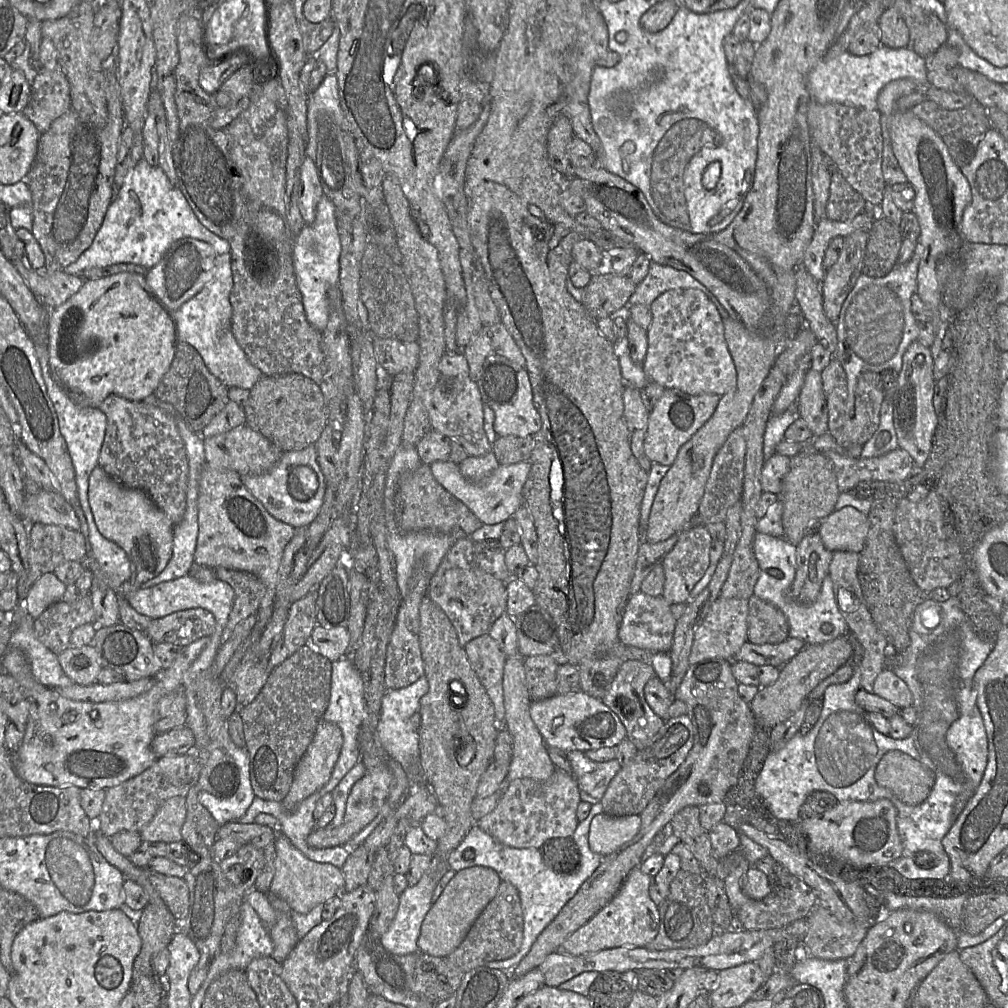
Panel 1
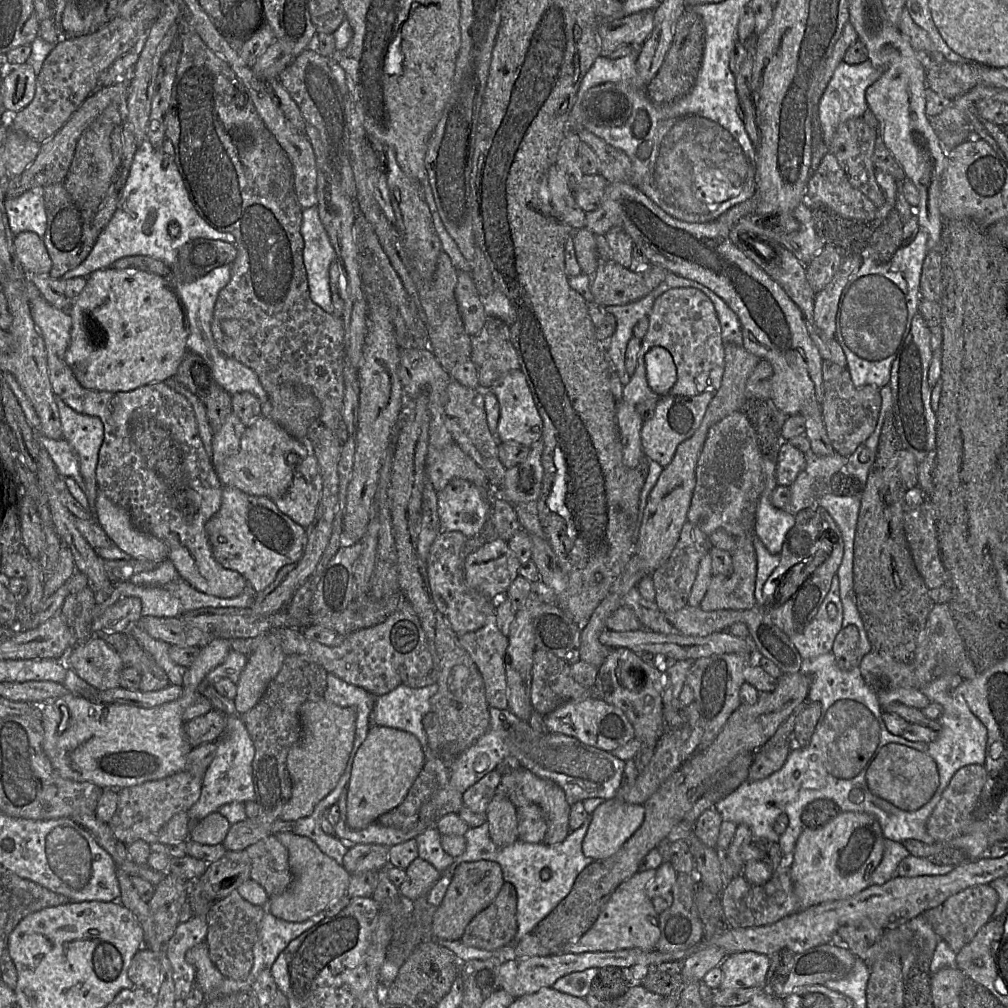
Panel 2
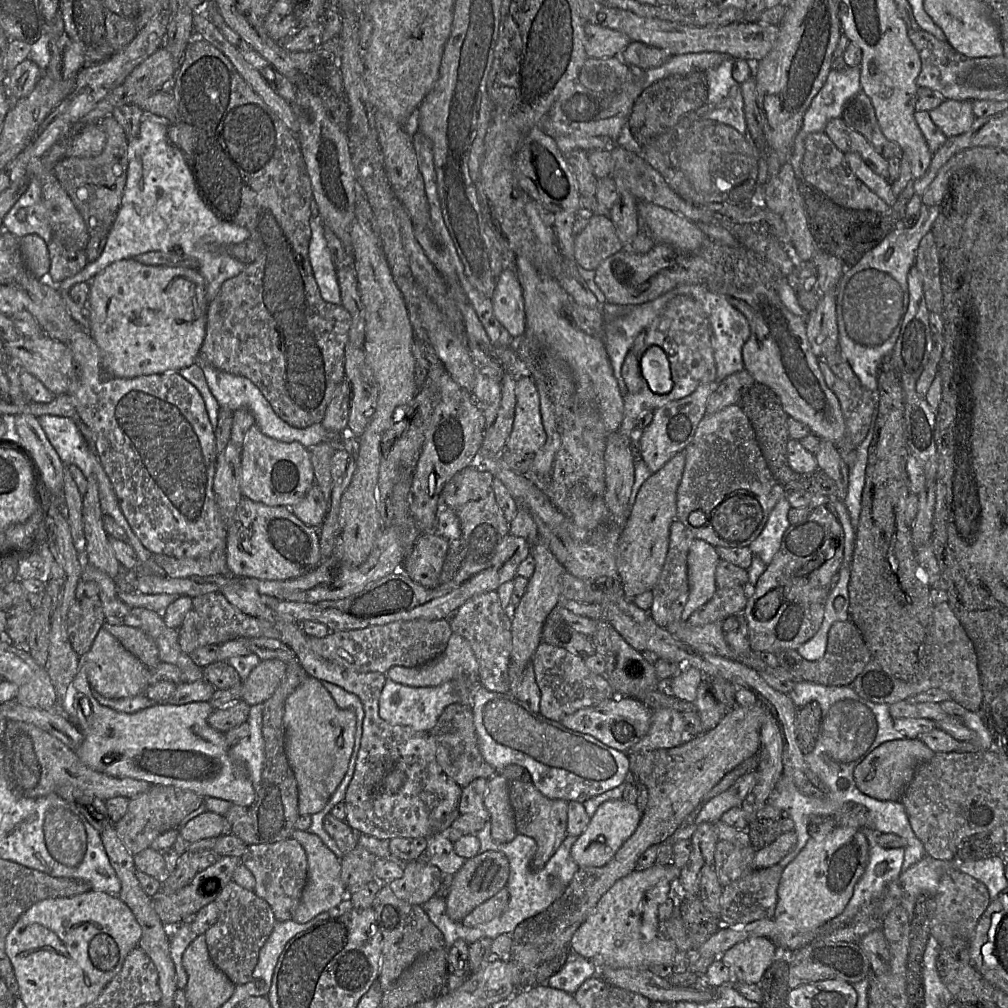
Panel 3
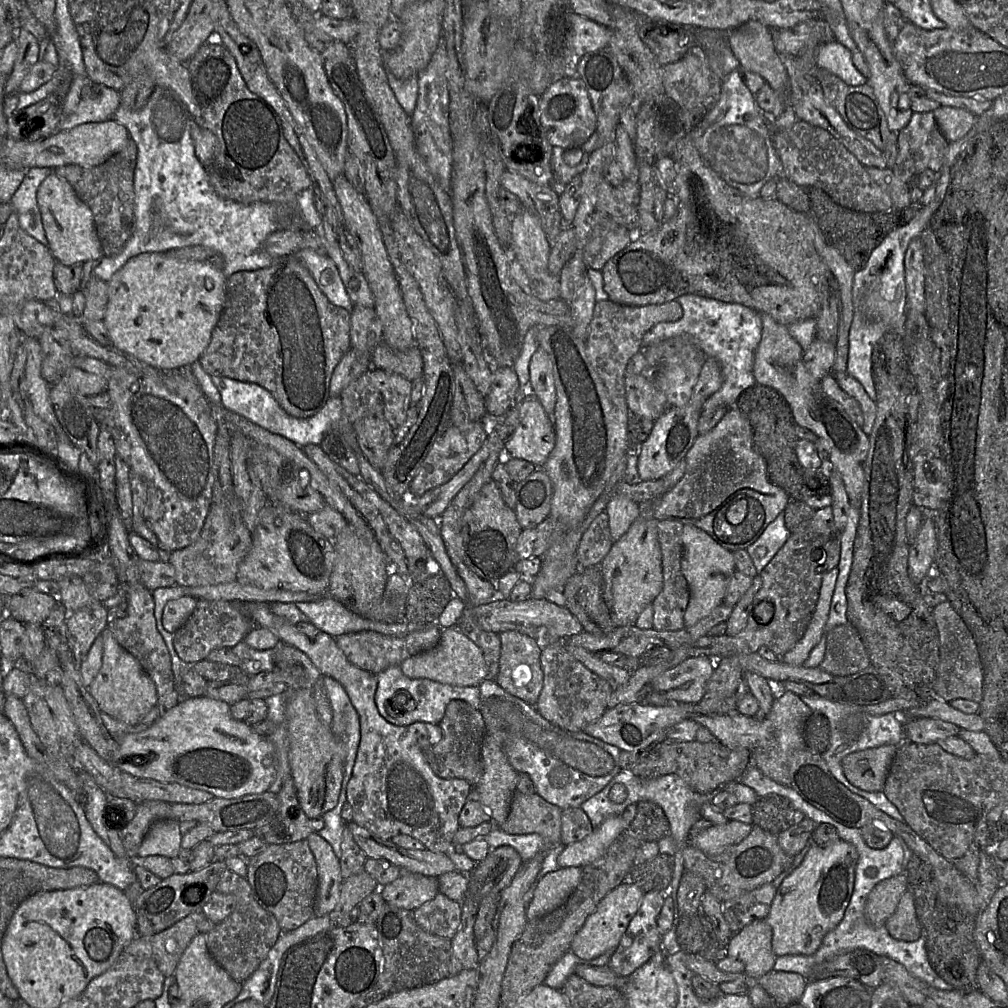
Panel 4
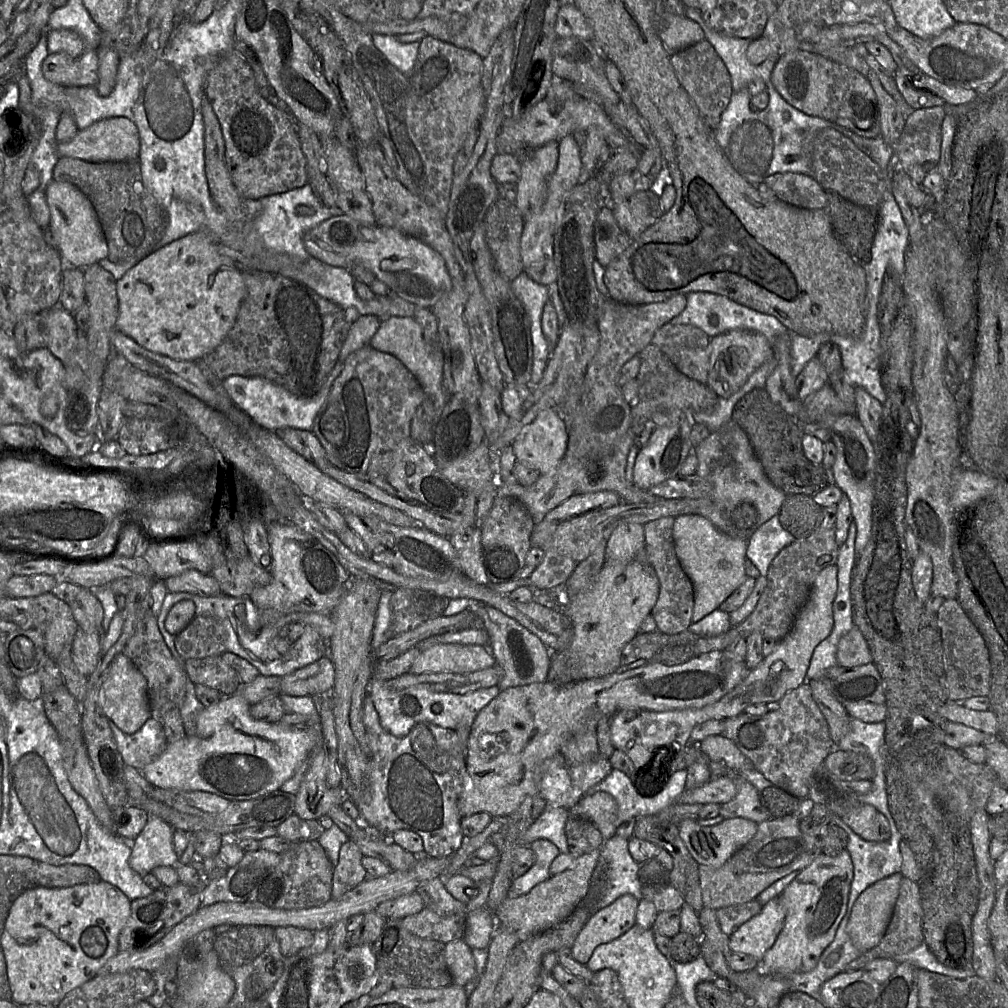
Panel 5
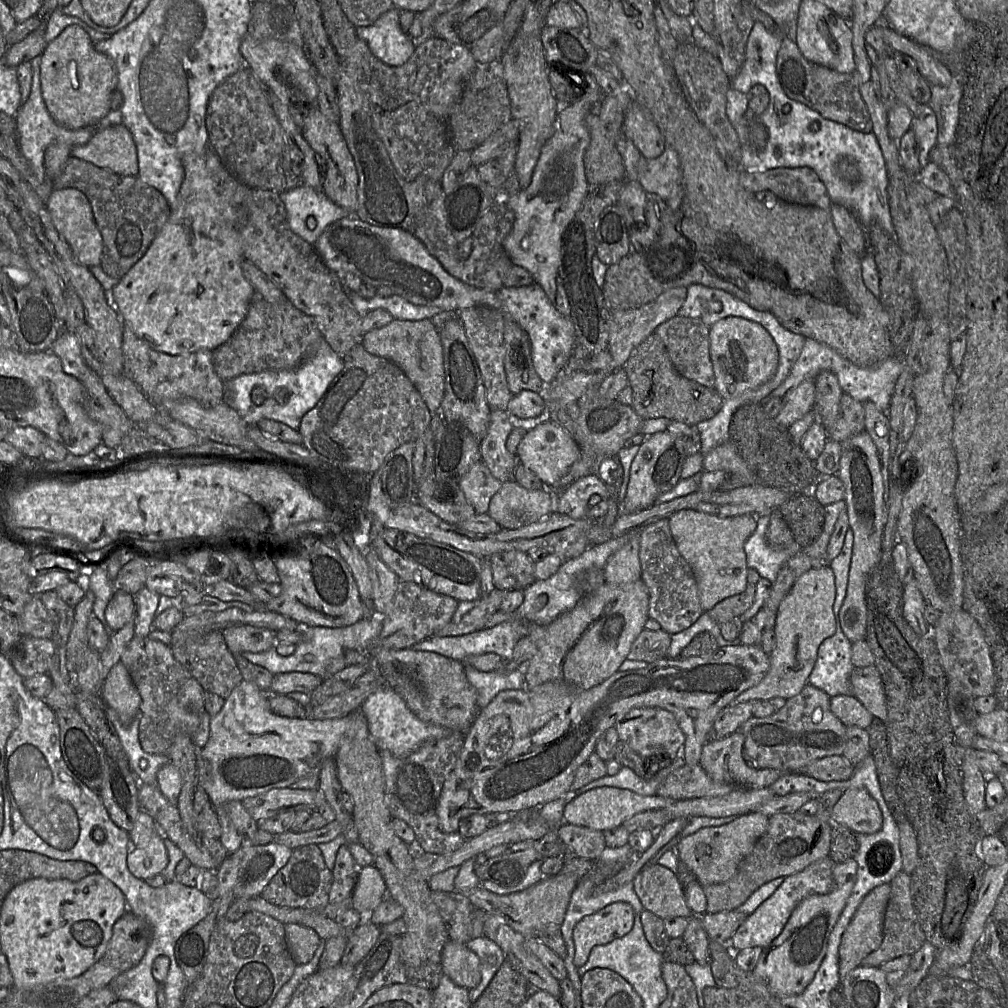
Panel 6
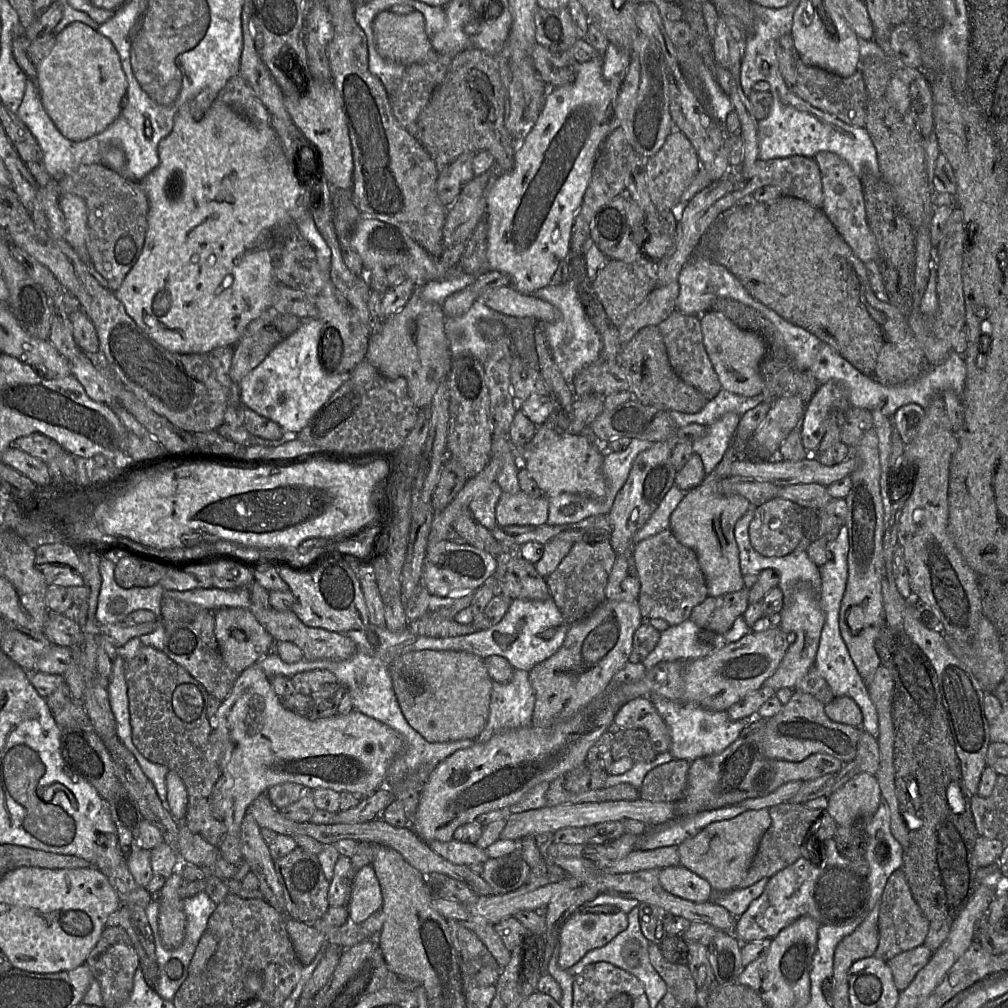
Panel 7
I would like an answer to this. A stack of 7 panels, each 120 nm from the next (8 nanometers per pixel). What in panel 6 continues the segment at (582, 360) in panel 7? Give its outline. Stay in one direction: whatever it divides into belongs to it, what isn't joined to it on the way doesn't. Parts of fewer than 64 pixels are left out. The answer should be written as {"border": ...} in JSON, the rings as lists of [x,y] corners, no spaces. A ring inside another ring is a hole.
{"border":[[[537,283],[518,287],[503,286],[499,290],[499,296],[503,315],[515,320],[528,333],[535,371],[546,385],[550,385],[573,352],[575,329],[570,317],[558,312],[541,285]]]}

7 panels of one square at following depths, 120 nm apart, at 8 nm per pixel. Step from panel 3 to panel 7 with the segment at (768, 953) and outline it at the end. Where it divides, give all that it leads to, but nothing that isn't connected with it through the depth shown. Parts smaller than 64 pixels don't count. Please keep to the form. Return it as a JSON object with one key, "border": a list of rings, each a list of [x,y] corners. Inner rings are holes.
{"border":[[[834,838],[824,840],[819,846],[811,851],[806,843],[806,856],[771,876],[762,894],[737,918],[735,936],[742,944],[773,939],[803,916],[815,919],[820,925],[841,925],[866,908],[869,901],[867,877],[858,874],[853,862],[838,852]]]}

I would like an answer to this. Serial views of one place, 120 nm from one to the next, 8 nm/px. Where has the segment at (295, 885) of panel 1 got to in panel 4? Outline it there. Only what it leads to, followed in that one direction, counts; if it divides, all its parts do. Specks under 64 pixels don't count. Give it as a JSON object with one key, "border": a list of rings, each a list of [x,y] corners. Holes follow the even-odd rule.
{"border":[[[316,832],[306,840],[314,855],[318,872],[314,916],[322,917],[329,915],[335,908],[344,879],[341,876],[339,858],[334,854],[332,846]]]}

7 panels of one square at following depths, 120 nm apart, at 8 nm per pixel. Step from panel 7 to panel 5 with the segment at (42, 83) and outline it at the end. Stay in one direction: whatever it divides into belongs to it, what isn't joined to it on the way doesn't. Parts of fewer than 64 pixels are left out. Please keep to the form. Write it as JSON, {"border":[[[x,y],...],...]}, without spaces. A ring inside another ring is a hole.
{"border":[[[67,53],[48,54],[41,63],[43,77],[56,85],[63,87],[76,86],[78,78],[78,58]]]}

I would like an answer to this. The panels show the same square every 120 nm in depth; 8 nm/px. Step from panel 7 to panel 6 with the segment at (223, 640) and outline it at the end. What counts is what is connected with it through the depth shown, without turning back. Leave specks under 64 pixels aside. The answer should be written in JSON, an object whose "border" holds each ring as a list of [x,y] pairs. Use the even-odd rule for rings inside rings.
{"border":[[[248,624],[229,625],[222,630],[222,634],[233,656],[244,652],[264,652],[276,643],[275,632]]]}

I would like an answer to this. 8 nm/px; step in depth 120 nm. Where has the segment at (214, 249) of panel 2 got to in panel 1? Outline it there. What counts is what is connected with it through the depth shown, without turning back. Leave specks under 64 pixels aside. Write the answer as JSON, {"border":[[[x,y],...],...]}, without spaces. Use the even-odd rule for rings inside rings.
{"border":[[[191,237],[181,238],[170,245],[161,260],[145,275],[145,280],[157,302],[174,312],[194,297],[212,279],[217,253],[205,242]]]}

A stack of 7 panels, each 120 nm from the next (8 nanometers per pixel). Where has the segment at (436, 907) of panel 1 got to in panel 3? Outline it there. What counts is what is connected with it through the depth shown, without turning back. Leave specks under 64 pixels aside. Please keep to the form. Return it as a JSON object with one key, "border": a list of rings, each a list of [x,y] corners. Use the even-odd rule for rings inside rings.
{"border":[[[487,851],[465,861],[453,875],[453,881],[446,893],[446,914],[456,922],[462,920],[477,906],[484,903],[506,887],[510,873],[507,857],[499,851]]]}

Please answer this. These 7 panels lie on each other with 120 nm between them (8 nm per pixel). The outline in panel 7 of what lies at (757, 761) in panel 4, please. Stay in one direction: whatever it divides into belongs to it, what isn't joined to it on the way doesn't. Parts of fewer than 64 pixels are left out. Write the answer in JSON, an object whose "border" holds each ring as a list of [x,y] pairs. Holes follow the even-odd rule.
{"border":[[[794,691],[790,700],[773,717],[767,719],[762,740],[762,753],[771,759],[801,761],[813,753],[829,754],[843,763],[856,758],[860,727],[832,721],[824,711],[825,705],[814,696]]]}

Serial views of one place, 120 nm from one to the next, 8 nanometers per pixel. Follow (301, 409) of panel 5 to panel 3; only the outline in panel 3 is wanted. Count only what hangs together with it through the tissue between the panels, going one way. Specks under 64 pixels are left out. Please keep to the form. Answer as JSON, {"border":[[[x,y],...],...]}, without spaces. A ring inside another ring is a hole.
{"border":[[[199,360],[197,362],[201,364],[208,387],[212,395],[218,401],[220,407],[228,409],[231,412],[241,408],[249,410],[255,418],[255,424],[259,427],[264,435],[281,442],[298,442],[307,449],[311,449],[317,444],[325,441],[337,440],[339,447],[341,448],[341,440],[345,434],[348,433],[348,430],[338,434],[332,433],[326,430],[322,423],[317,423],[306,428],[297,428],[292,426],[274,412],[270,403],[251,380],[243,376],[220,371],[207,364],[201,363]]]}

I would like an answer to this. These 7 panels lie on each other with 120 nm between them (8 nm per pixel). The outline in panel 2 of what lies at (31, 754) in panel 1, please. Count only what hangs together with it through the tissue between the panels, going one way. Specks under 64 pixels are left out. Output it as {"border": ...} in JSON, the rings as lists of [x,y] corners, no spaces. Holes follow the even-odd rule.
{"border":[[[214,639],[202,647],[194,662],[186,668],[181,696],[155,707],[102,703],[72,692],[37,703],[42,708],[43,749],[53,768],[65,779],[91,782],[103,789],[134,786],[184,770],[188,753],[193,748],[184,731],[183,712],[200,696],[198,685],[230,651],[226,639]]]}

